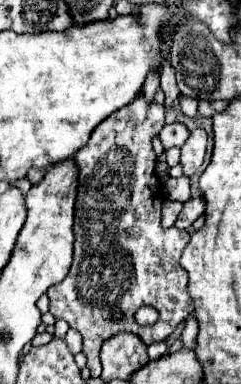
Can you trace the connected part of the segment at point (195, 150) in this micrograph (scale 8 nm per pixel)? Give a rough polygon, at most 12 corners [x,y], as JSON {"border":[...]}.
{"border":[[195,128],[181,148],[185,176],[205,160],[207,134]]}

